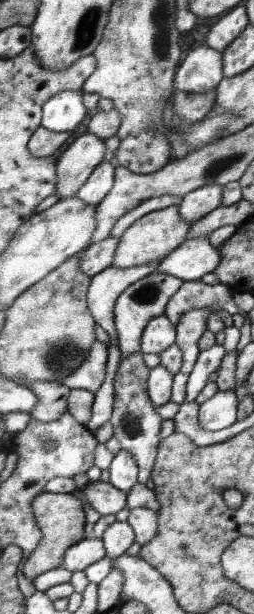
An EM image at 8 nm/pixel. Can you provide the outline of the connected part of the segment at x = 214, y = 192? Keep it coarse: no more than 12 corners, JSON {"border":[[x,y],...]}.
{"border":[[209,183],[178,204],[190,226],[221,206],[223,187]]}

